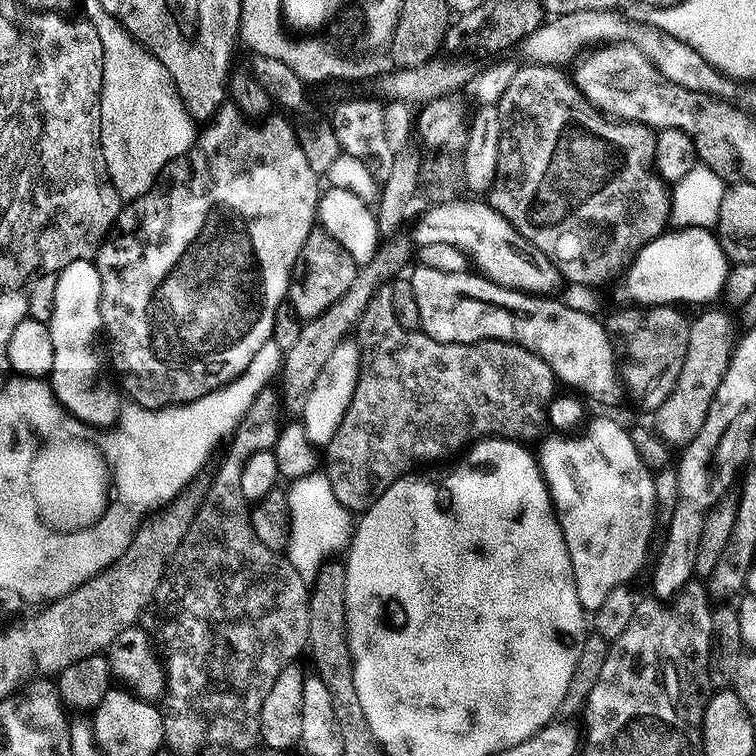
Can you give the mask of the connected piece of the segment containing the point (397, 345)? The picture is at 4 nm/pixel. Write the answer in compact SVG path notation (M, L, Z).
M388 286L377 289L362 310L354 327L354 339L360 348L360 373L354 398L350 398L350 406L334 438L326 446L328 453L322 456L330 490L334 490L334 498L348 512L363 514L386 494L395 480L409 475L415 464L440 460L443 456L455 457L473 442L490 436L532 442L544 424L546 428L548 407L557 395L558 381L550 365L522 346L505 340L441 346L425 332L411 332L400 325L398 318L394 318L392 289Z

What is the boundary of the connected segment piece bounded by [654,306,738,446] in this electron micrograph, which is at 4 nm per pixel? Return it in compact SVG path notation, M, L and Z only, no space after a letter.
M720 306L705 307L701 311L704 313L697 320L693 319L689 323L686 362L682 362L682 374L678 374L678 382L672 393L666 398L666 402L662 402L662 406L658 406L654 410L654 416L656 416L654 431L669 446L688 444L698 434L698 430L702 430L702 422L706 422L706 414L710 414L710 402L714 402L714 398L718 394L718 386L726 374L726 368L732 358L732 349L735 348L738 341L737 333L732 333L736 324L732 321L731 314L716 307Z

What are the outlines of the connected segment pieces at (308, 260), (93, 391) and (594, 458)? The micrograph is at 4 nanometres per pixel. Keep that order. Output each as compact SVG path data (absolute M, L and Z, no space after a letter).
M313 230L302 246L300 262L292 277L287 299L292 309L300 315L301 321L312 321L316 316L323 314L332 303L339 302L346 290L350 289L357 271L358 265L354 258L350 258L350 254L346 254L346 250L342 250L342 246L334 242L329 232Z
M92 260L70 262L70 266L56 273L54 314L47 323L50 338L54 338L54 366L50 373L50 383L56 401L68 415L76 417L81 425L93 424L96 428L111 429L122 407L122 396L113 377L106 371L105 361L104 364L100 361L100 352L96 349L96 335L99 337L102 332L100 298L100 275Z
M600 416L581 436L572 435L576 434L556 434L553 440L546 441L538 448L538 459L540 472L552 495L552 505L556 507L560 529L566 538L578 602L582 602L585 613L594 614L613 590L631 585L648 556L652 531L658 521L655 478L653 469L645 466L638 450L634 450L631 431L627 427L624 429L618 421Z

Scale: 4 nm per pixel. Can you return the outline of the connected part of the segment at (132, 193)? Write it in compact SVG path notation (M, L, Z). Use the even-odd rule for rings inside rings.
M104 18L101 21L100 25L95 25L94 32L100 41L100 50L102 53L100 58L100 141L102 142L102 154L106 158L106 170L110 174L112 185L116 187L116 192L120 195L121 201L131 202L151 190L152 185L161 179L164 169L172 161L186 155L192 149L192 140L190 137L193 135L192 127L194 127L194 121L184 108L184 104L180 100L180 95L176 92L176 87L173 86L172 79L168 77L168 71L165 70L162 64L145 51L141 44L136 43L135 39L129 36L115 20Z

